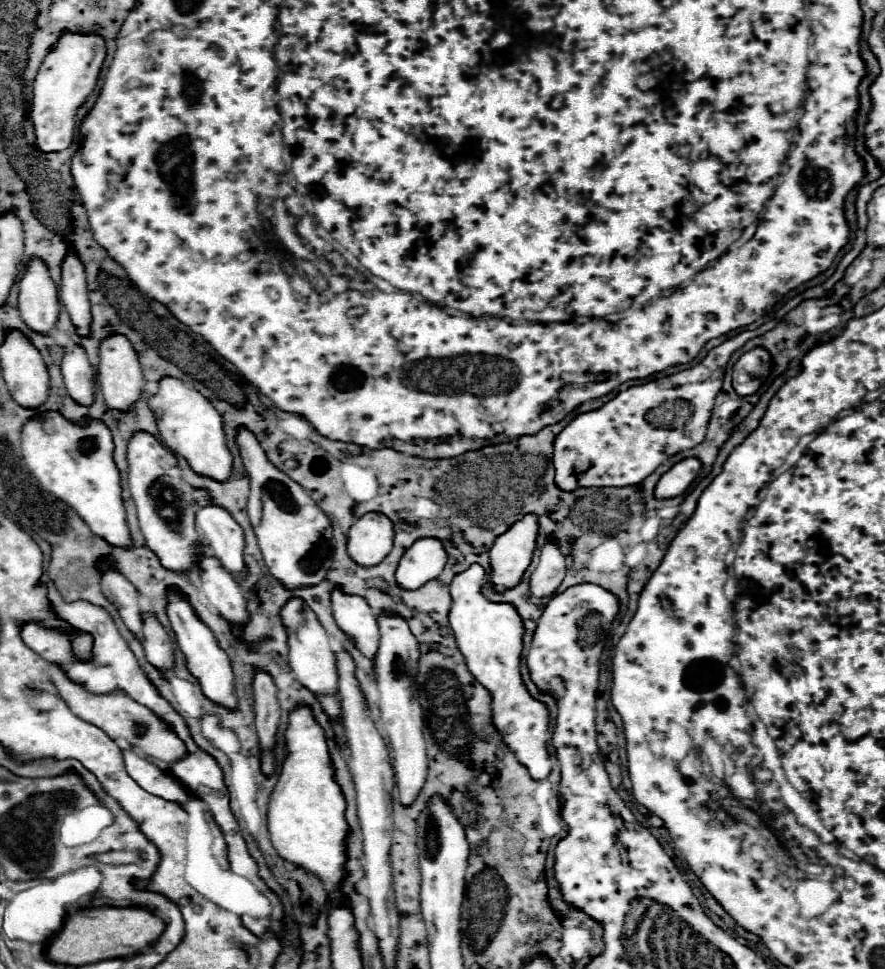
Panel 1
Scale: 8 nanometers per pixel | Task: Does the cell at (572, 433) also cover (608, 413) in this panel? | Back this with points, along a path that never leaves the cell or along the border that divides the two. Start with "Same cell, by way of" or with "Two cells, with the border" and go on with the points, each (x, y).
Same cell, by way of (590, 426)

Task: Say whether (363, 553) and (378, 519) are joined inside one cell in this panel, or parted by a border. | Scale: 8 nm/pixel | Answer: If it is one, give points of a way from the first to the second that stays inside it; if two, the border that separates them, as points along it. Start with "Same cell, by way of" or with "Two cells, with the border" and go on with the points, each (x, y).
Same cell, by way of (373, 536)

